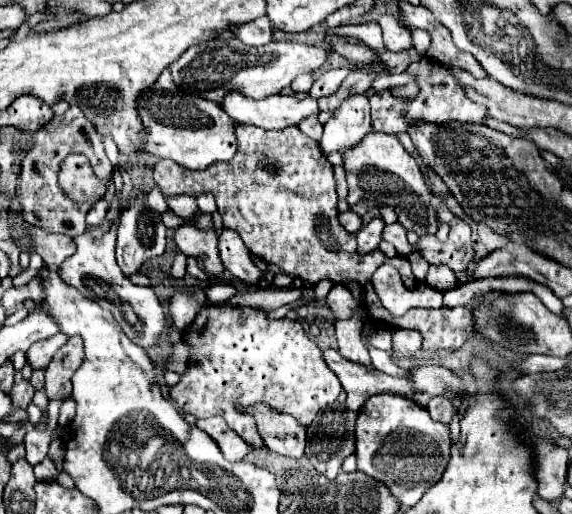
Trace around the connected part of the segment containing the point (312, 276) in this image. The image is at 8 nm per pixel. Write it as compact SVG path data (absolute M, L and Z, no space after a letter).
M235 124L235 136L235 156L227 162L211 164L201 172L187 170L173 160L159 160L155 164L155 182L161 186L163 194L189 194L195 198L201 192L211 192L217 200L217 210L223 216L223 228L239 232L253 256L259 256L267 264L275 264L293 278L299 276L311 284L317 284L323 278L331 278L337 284L357 280L365 286L365 310L369 320L423 332L423 350L459 350L465 344L469 338L469 322L473 324L469 308L465 306L447 310L419 307L409 310L405 316L391 316L389 310L383 308L371 286L373 272L381 264L395 264L405 286L415 288L416 278L409 260L403 256L387 258L379 250L367 256L355 252L355 234L339 224L333 166L327 162L315 140L301 134L297 126L263 130L249 124Z

